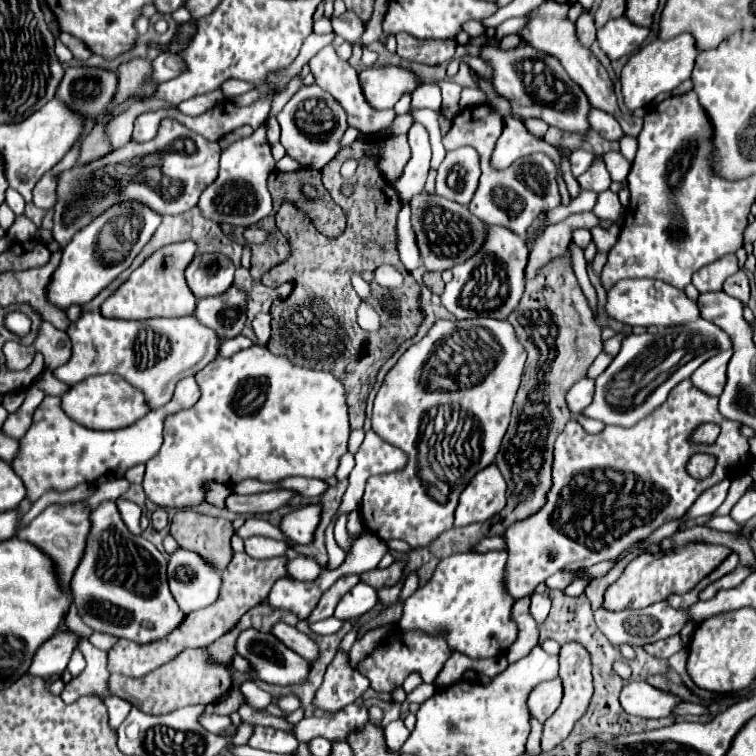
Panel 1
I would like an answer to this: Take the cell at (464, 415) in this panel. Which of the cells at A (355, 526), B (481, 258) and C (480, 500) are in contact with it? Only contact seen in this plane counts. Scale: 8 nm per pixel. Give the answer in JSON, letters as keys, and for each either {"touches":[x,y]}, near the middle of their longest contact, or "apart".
{"A":{"touches":[362,521]},"B":{"touches":[481,316]},"C":{"touches":[466,487]}}

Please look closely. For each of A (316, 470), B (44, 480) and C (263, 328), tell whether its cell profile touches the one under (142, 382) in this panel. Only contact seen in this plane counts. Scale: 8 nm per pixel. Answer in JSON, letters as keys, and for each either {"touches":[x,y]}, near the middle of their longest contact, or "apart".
{"A":{"touches":[206,365]},"B":{"touches":[173,392]},"C":"apart"}

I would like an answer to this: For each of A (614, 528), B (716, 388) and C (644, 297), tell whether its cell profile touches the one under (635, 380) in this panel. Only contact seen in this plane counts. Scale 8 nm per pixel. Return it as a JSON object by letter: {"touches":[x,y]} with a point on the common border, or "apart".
{"A":{"touches":[652,411]},"B":{"touches":[708,359]},"C":{"touches":[679,324]}}

